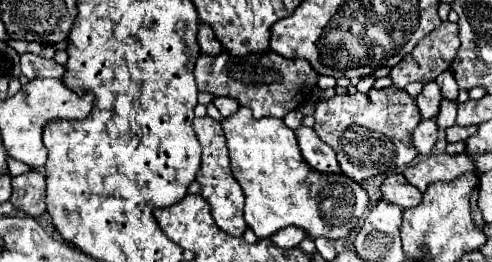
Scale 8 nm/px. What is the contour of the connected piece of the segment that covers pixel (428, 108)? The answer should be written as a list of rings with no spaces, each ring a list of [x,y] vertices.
[[[428,82],[428,84],[424,84],[422,92],[420,92],[418,98],[416,98],[422,118],[426,118],[426,116],[436,116],[438,110],[440,110],[440,100],[442,100],[440,86],[438,86],[436,82]]]

